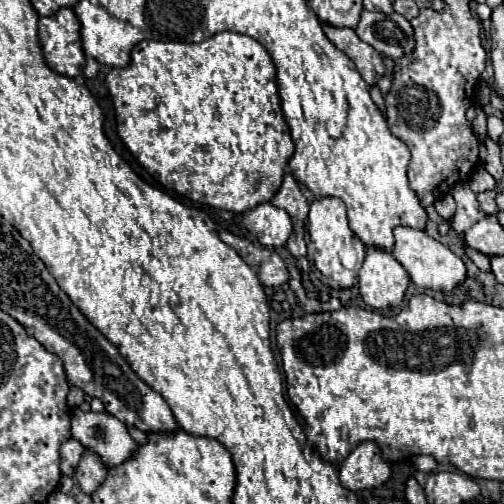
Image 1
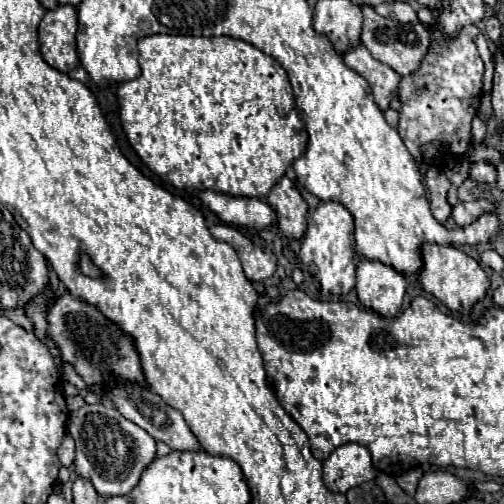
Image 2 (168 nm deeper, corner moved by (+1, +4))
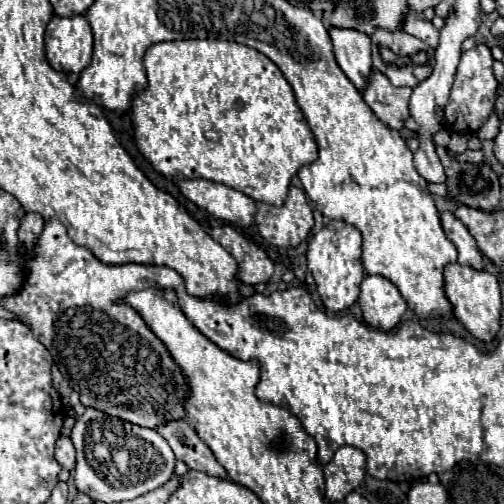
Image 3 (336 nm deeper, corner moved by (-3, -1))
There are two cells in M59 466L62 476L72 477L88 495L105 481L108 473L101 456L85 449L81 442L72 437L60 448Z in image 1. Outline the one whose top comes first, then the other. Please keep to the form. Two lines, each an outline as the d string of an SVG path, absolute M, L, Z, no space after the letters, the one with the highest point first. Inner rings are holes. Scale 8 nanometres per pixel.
M69 438L60 448L60 472L62 476L74 477L75 469L83 457L85 447L75 438Z
M86 449L75 469L73 480L79 483L79 487L85 494L90 495L105 481L107 473L108 467L101 456Z

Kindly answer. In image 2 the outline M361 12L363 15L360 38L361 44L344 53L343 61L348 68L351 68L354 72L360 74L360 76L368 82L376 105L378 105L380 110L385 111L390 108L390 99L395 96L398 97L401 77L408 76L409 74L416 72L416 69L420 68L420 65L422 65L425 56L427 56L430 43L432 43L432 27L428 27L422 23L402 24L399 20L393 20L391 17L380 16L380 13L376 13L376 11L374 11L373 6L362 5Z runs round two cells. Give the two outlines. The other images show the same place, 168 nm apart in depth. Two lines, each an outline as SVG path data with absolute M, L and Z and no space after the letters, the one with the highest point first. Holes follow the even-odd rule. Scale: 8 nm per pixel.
M362 5L363 24L361 28L361 43L367 48L370 55L379 62L390 66L400 77L408 76L420 68L427 56L430 43L432 43L432 27L422 23L402 24L391 17L380 16L373 6Z
M362 43L344 53L343 61L348 68L360 74L368 82L378 108L383 111L388 110L390 99L398 97L400 74L394 72L390 66L373 58Z

